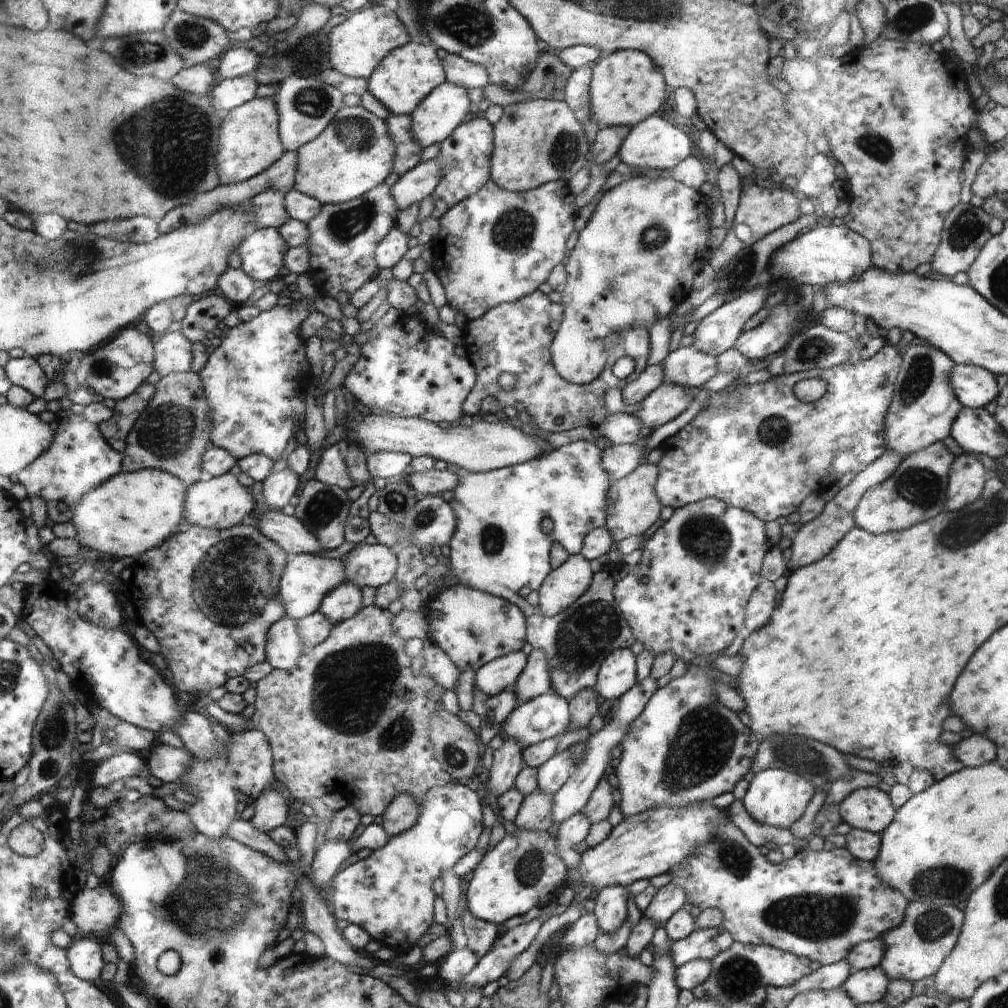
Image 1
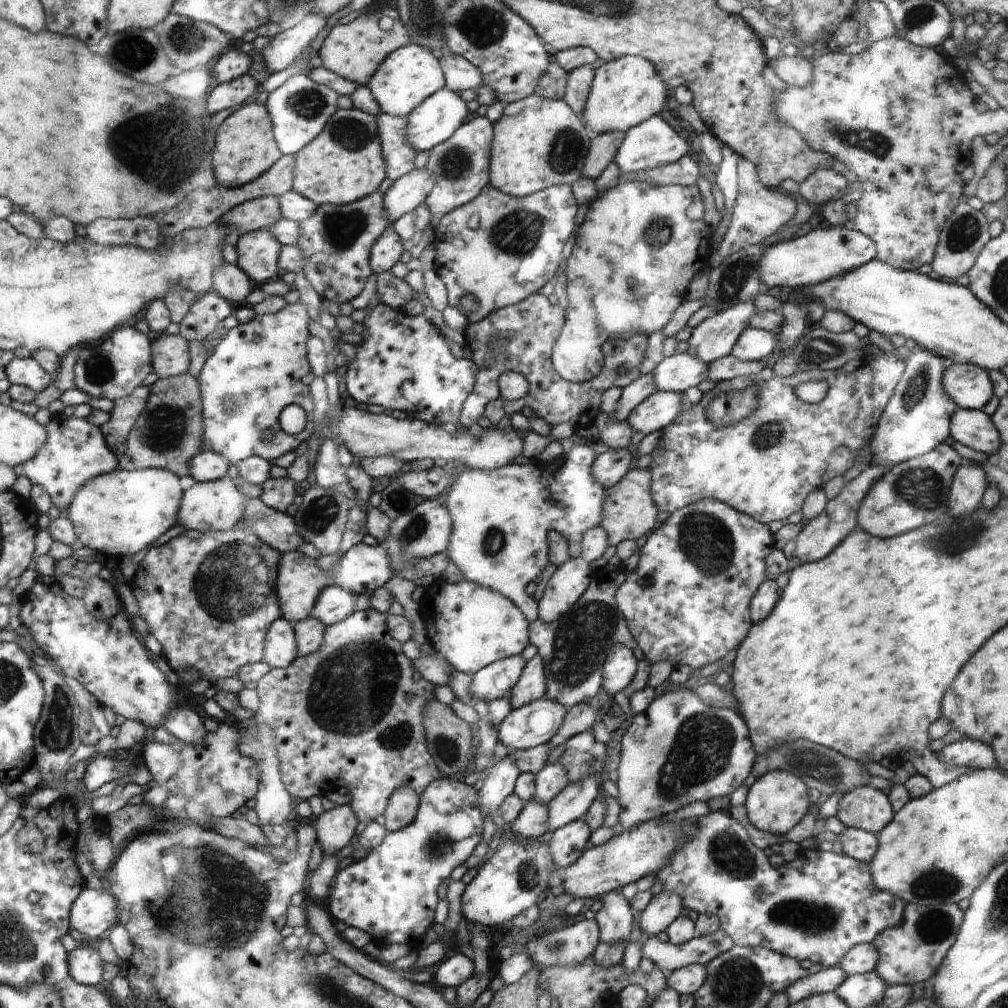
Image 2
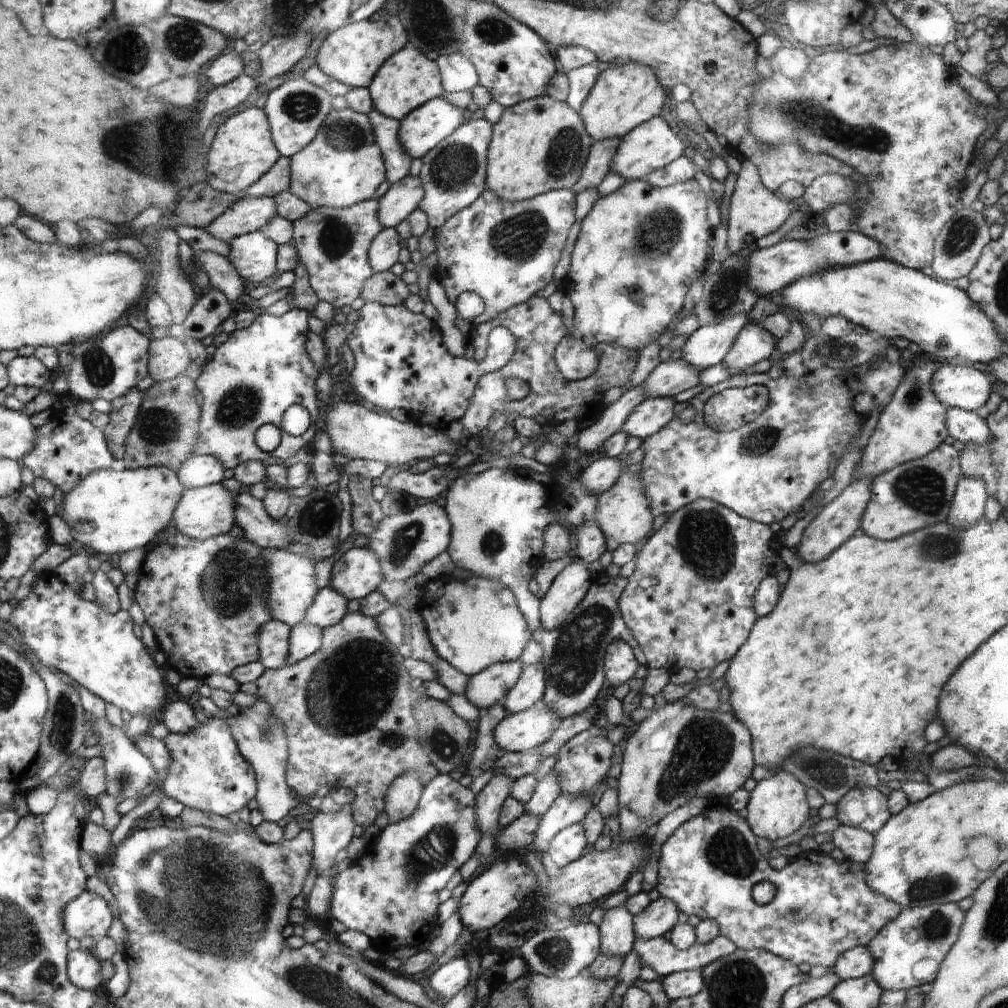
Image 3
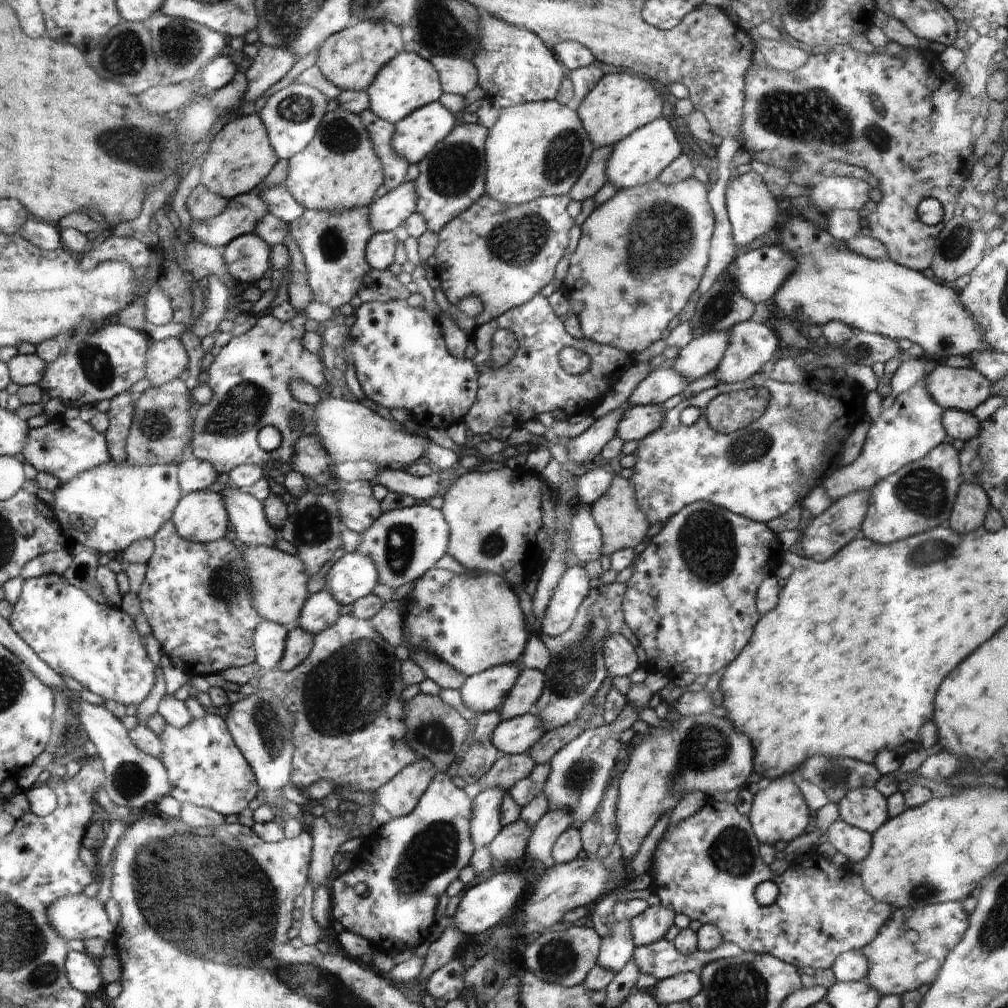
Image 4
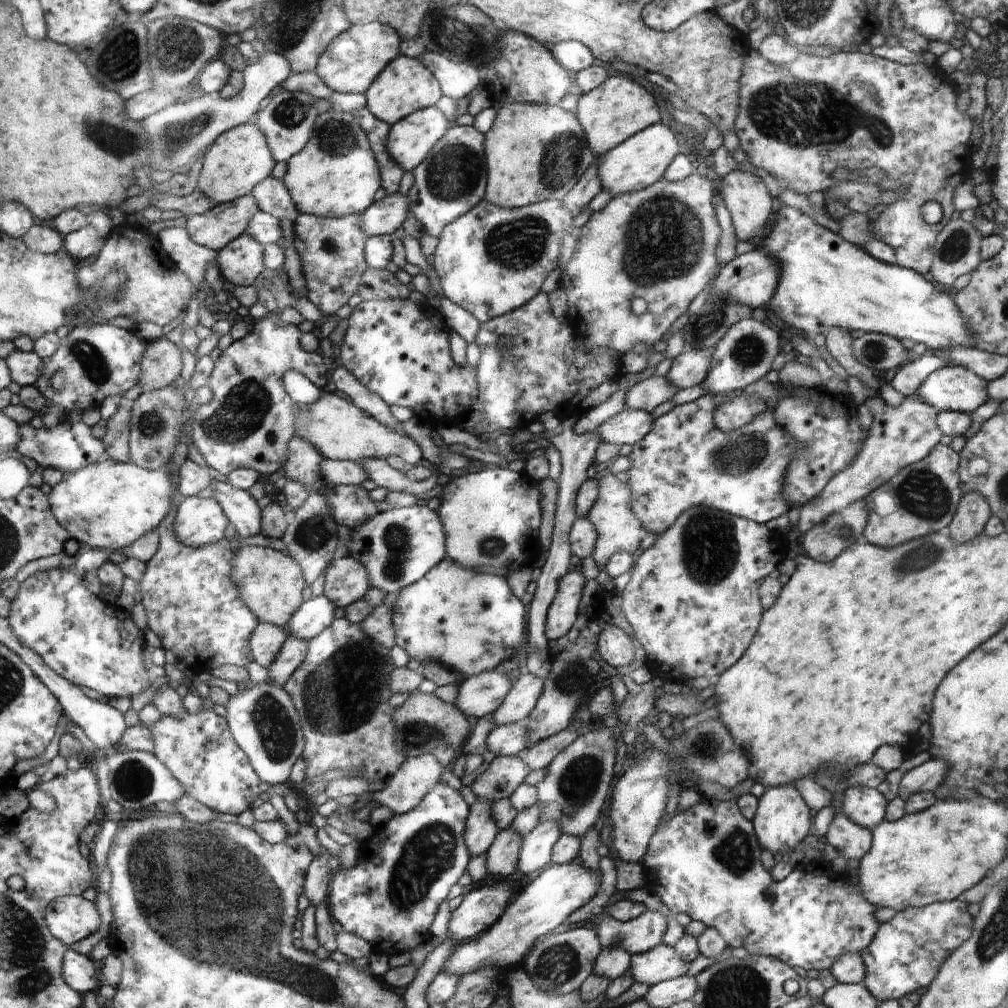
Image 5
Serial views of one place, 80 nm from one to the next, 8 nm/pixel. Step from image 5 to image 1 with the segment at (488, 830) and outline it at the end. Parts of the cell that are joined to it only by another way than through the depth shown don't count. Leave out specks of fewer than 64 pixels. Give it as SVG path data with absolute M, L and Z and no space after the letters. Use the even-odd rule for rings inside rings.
M512 739L509 741L504 740L503 746L499 750L494 751L493 763L487 772L486 783L487 792L490 794L487 800L493 805L495 805L499 797L515 786L517 774L523 767L522 751L522 746Z

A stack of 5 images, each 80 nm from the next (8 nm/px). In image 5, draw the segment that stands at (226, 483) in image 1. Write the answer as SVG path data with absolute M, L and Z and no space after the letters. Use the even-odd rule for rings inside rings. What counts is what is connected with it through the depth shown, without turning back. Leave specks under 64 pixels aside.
M182 498L176 510L175 532L186 546L216 544L228 526L225 512L212 498Z

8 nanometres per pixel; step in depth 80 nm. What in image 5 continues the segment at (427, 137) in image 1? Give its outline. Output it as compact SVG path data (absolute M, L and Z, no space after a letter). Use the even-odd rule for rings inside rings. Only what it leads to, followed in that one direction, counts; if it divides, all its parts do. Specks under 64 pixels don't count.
M432 106L423 110L416 110L397 125L392 125L386 148L392 154L394 161L405 171L410 172L417 169L419 165L433 151L434 146L449 132L450 126L454 124L452 118L446 116L441 110Z

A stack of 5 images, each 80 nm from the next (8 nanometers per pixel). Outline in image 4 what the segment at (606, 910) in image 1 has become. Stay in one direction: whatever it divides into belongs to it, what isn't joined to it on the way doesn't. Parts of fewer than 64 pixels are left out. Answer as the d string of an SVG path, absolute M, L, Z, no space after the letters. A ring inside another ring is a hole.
M616 919L607 935L601 937L597 963L614 973L620 972L633 958L634 949L629 921Z

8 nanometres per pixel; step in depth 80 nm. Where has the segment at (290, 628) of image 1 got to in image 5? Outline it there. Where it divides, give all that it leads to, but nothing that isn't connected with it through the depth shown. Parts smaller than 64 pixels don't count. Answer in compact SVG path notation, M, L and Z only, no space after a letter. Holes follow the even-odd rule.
M266 622L259 623L250 638L250 652L252 652L254 661L268 669L268 666L273 665L277 660L287 637L288 632L284 627Z

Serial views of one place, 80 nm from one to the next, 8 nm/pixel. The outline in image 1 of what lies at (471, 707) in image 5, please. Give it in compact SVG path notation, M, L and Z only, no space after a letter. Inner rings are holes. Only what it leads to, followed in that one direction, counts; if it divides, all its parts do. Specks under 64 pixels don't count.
M523 651L498 657L475 672L475 686L480 692L490 696L511 689L527 662L527 655Z

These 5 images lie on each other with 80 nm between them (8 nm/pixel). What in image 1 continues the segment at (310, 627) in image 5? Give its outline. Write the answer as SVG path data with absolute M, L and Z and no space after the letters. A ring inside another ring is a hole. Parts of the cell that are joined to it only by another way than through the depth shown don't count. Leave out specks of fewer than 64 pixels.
M348 582L326 594L321 602L320 611L334 625L352 618L362 607L360 588Z

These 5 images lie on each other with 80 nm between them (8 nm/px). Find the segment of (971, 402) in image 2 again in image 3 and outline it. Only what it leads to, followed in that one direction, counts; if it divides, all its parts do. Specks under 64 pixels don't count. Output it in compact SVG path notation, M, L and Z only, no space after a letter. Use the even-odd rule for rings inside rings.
M939 364L933 376L934 394L948 407L978 410L993 390L993 380L980 370L962 365Z

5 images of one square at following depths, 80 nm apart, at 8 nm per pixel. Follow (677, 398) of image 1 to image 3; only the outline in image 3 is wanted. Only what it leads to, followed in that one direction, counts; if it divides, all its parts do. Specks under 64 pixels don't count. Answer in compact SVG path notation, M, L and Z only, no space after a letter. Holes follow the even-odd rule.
M674 398L644 399L624 421L621 430L629 437L636 436L640 440L652 437L660 429L664 429L673 420L677 412Z

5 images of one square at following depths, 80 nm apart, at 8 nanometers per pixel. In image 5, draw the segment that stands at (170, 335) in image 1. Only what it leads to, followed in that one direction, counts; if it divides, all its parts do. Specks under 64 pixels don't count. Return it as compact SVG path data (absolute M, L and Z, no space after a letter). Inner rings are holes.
M165 337L152 341L146 348L144 368L146 370L142 370L142 382L138 382L144 390L166 388L182 372L182 352Z

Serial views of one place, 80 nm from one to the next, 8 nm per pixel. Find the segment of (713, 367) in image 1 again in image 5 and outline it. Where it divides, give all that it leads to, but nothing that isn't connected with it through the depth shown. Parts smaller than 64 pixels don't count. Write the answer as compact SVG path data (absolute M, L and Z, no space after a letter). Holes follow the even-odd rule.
M650 377L637 382L624 395L624 410L652 413L656 406L671 400L676 391L664 377Z

